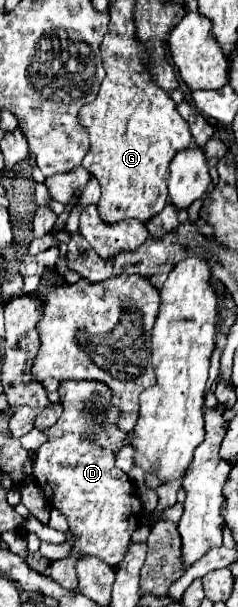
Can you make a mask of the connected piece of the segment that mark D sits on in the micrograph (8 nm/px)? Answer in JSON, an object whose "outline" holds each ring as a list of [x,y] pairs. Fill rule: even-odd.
{"outline":[[[66,381],[66,383],[60,383],[58,393],[60,393],[60,405],[62,405],[64,413],[52,427],[46,429],[48,443],[44,443],[38,451],[38,455],[34,457],[34,481],[42,489],[46,501],[52,507],[60,509],[68,519],[70,533],[72,533],[72,537],[76,537],[70,555],[74,555],[74,557],[96,555],[106,565],[114,567],[124,559],[126,549],[130,545],[130,537],[140,527],[142,515],[144,515],[144,509],[142,509],[142,503],[140,503],[134,483],[126,477],[124,471],[116,469],[116,465],[114,465],[114,457],[124,447],[128,435],[122,433],[116,425],[120,419],[120,411],[114,409],[114,405],[110,405],[112,393],[104,383]]]}

